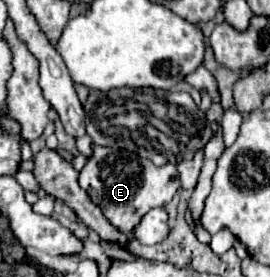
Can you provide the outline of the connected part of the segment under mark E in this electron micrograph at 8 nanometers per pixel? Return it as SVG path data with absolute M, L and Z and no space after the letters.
M92 145L92 155L88 163L82 167L78 175L80 187L88 193L88 197L102 209L104 217L120 231L120 233L134 233L140 219L152 209L162 207L172 201L176 191L180 189L180 179L176 165L168 163L164 167L154 167L148 159L138 157L126 149L112 149Z

